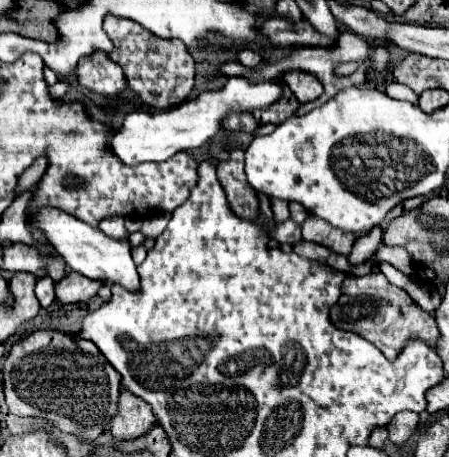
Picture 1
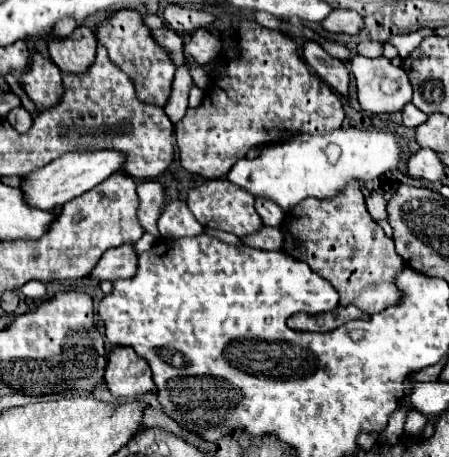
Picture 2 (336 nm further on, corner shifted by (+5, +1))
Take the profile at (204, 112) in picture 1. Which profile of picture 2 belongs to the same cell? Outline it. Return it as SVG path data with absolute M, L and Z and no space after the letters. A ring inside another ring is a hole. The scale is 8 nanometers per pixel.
M100 150L100 152L72 152L72 154L64 154L60 158L56 158L54 162L22 176L20 182L20 190L24 194L24 202L28 202L28 206L38 208L38 210L52 210L54 206L62 206L68 200L92 190L94 186L98 186L104 178L108 178L112 172L120 170L124 166L124 154L120 152L108 152L108 150Z

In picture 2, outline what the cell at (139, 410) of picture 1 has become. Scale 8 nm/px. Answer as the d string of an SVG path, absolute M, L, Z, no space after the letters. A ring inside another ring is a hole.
M116 346L108 354L108 366L104 380L114 398L140 398L154 390L152 370L144 358L140 358L132 346Z

